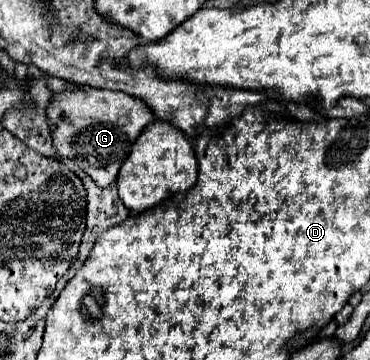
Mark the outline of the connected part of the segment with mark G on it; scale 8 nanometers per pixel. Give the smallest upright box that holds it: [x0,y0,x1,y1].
[47,87,153,187]

